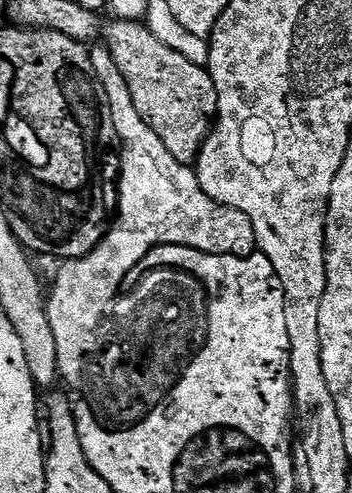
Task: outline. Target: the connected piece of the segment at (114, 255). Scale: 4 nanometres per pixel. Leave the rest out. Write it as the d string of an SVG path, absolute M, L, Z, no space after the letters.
M98 44L90 50L92 68L96 68L96 76L106 93L106 106L112 108L112 124L116 124L118 141L120 143L120 170L122 179L118 182L118 219L107 229L101 244L83 258L72 258L61 263L58 275L54 278L54 287L48 290L46 311L48 324L52 324L52 332L64 347L64 356L58 359L58 373L68 374L68 366L78 366L80 352L88 348L92 340L90 322L96 323L96 318L108 308L112 296L120 288L120 284L148 256L150 250L158 246L187 246L205 254L231 254L232 256L248 256L258 250L256 232L252 228L252 220L244 212L231 206L222 206L204 192L198 183L198 175L187 163L176 160L168 148L160 141L160 136L144 124L140 112L136 112L136 104L132 100L132 92L128 92L128 84L124 84L124 76L120 76L120 68L116 68L116 60L107 52L105 45Z

